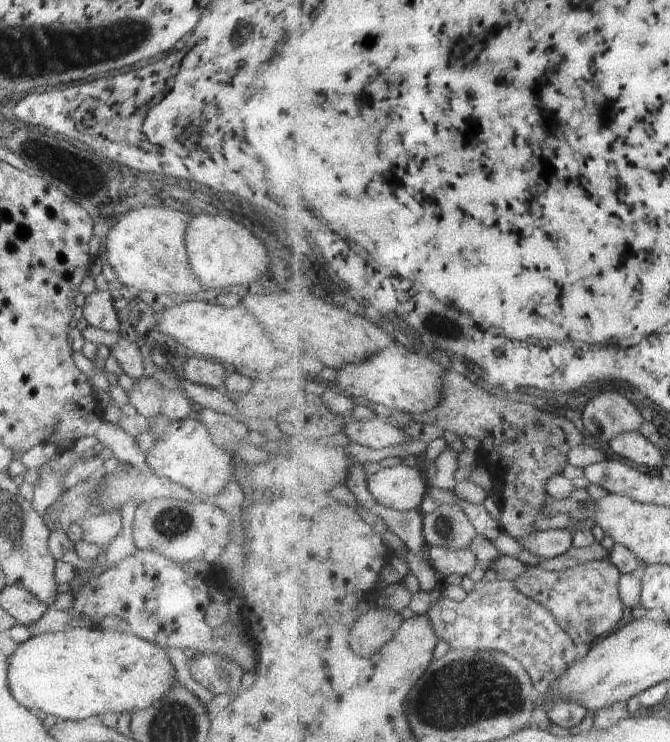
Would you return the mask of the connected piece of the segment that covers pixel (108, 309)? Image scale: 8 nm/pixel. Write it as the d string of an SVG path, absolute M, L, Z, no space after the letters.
M96 290L88 294L82 310L83 317L90 326L106 330L106 332L112 332L112 334L114 332L118 333L118 314L114 310L114 302L112 302L110 292Z

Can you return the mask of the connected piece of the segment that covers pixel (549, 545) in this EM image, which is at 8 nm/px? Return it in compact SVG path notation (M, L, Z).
M550 529L516 541L534 554L552 559L568 552L574 546L574 532L569 529Z

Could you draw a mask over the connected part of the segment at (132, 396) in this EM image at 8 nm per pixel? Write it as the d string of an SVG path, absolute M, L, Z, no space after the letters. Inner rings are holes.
M142 376L134 384L133 388L129 391L125 391L129 402L137 410L138 415L145 417L150 416L164 416L164 418L170 418L170 420L184 420L192 419L195 416L195 412L192 410L191 406L194 404L188 396L180 390L168 390L164 388L158 380L154 380L154 376Z

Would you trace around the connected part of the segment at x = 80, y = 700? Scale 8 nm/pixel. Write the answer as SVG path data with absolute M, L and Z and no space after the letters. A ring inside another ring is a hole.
M75 628L74 630L30 636L6 660L8 688L20 706L33 712L42 711L60 721L84 720L90 716L121 715L122 712L150 708L174 686L175 666L164 648L137 637L134 633L113 629Z

